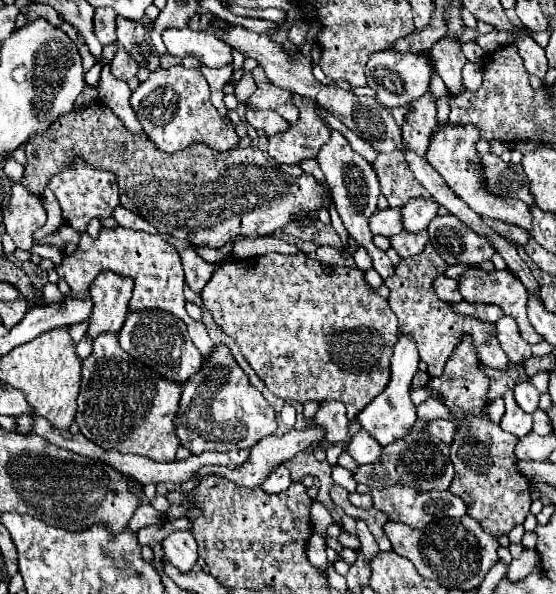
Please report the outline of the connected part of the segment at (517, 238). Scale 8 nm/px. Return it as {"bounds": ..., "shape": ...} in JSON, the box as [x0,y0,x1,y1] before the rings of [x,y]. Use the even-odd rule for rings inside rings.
{"bounds":[482,218,530,246],"shape":[[[482,218],[490,228],[494,228],[502,238],[510,240],[514,246],[522,246],[526,244],[526,240],[530,238],[526,230],[520,230],[518,226],[514,224],[508,224],[508,222],[500,222],[500,220],[492,220],[492,218]]]}

